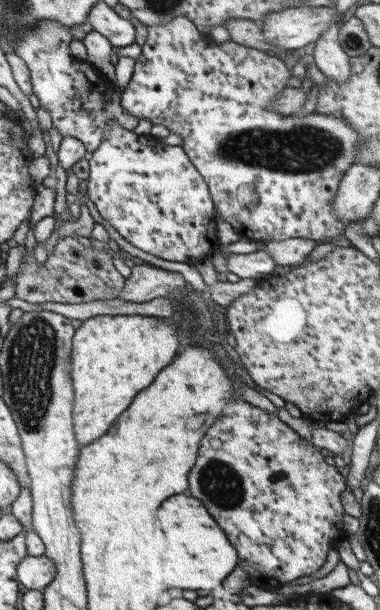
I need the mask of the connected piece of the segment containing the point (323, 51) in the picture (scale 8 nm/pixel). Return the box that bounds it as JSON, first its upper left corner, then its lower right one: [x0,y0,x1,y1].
[312,24,351,83]

